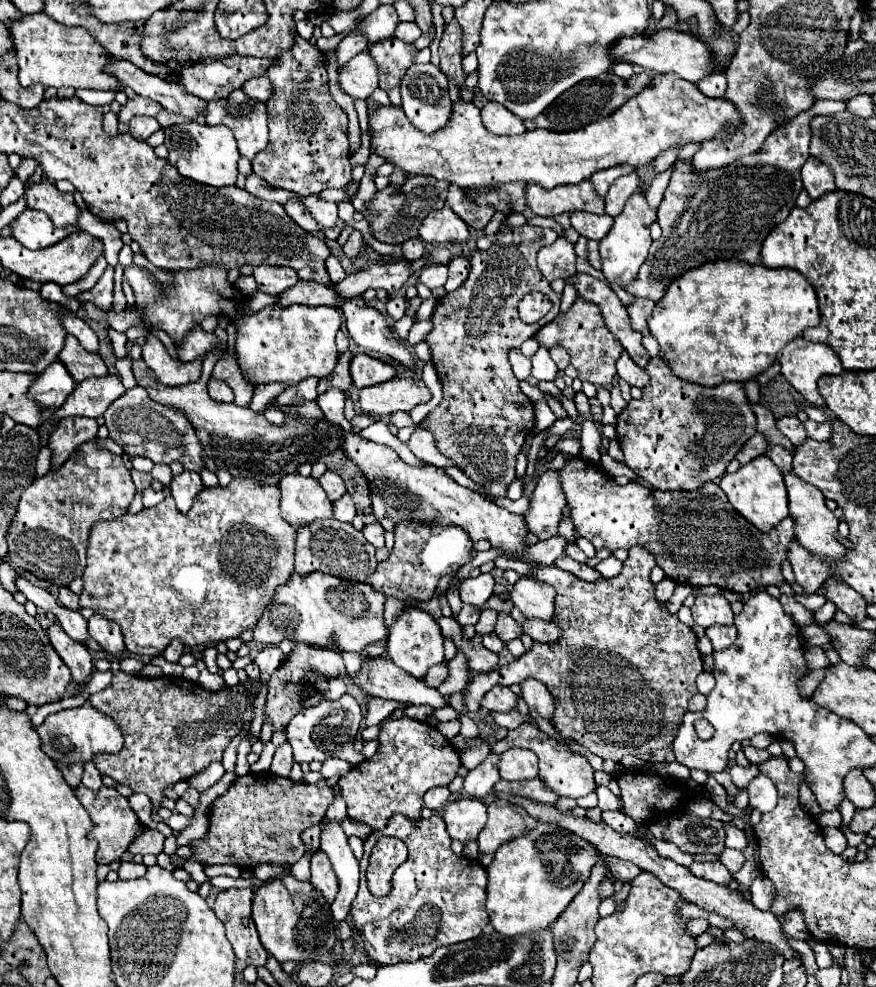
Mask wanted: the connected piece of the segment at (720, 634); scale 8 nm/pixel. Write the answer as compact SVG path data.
M731 625L731 627L709 627L705 631L705 635L709 637L709 641L713 643L713 649L715 651L721 651L725 647L729 647L735 637L737 637L737 629Z

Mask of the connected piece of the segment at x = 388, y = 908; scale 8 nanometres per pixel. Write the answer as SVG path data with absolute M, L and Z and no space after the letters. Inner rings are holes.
M395 815L383 831L373 831L365 841L365 855L361 863L361 883L357 897L351 903L353 925L361 933L363 945L373 961L379 965L393 965L401 961L415 961L431 955L441 945L463 943L481 935L489 923L485 911L487 871L477 859L457 857L451 851L451 837L439 815L419 819L419 827L403 815ZM381 837L397 837L409 847L409 859L395 869L393 889L387 897L375 899L369 895L365 869L373 845Z

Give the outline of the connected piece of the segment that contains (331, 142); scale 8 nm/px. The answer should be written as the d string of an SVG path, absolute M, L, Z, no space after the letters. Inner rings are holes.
M295 33L295 43L277 57L277 61L271 65L267 75L273 85L273 95L267 101L271 135L269 135L269 145L265 147L265 151L255 155L255 159L251 161L253 173L265 179L271 187L287 189L287 191L299 193L301 197L317 195L329 187L343 189L351 181L347 115L341 107L337 107L337 103L329 95L325 55L317 49L317 45L309 43L307 39L299 37L299 33Z

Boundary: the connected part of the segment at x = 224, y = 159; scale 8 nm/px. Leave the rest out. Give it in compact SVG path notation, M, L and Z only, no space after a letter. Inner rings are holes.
M197 121L191 123L179 123L173 127L163 129L165 131L165 147L169 149L169 163L177 167L177 171L183 177L189 177L197 183L205 185L235 185L237 179L237 161L239 161L239 151L235 137L231 131L223 125L199 125Z

